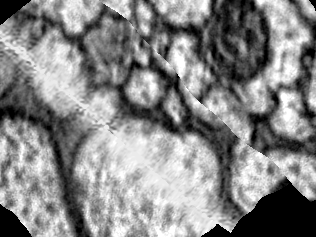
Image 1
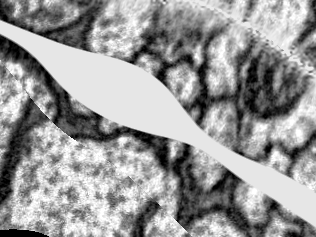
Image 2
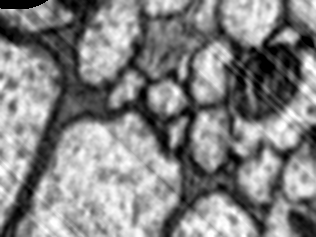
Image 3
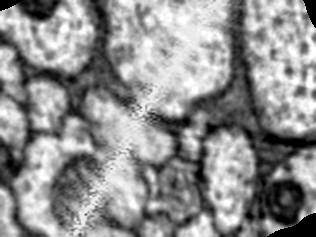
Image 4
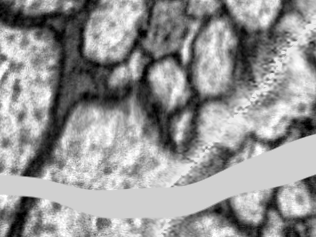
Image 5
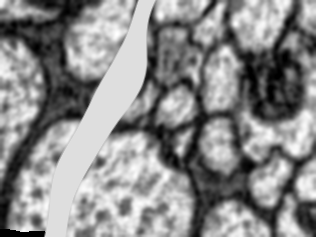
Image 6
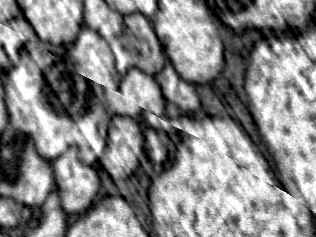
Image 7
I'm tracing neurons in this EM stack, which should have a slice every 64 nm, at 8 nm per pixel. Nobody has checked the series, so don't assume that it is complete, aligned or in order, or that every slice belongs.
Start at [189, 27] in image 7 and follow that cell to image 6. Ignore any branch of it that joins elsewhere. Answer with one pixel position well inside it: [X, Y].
[108, 29]

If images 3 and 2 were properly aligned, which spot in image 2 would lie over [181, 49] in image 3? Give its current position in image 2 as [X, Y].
[195, 36]

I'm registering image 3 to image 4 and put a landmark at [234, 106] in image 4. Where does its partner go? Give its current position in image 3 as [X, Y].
[76, 100]

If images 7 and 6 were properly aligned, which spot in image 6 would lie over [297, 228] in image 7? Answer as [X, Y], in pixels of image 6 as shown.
[22, 216]

